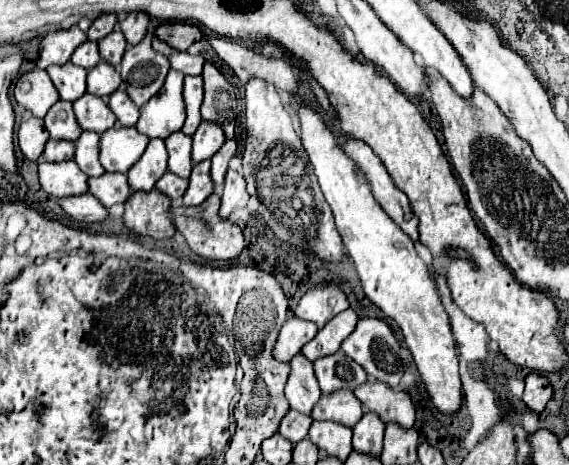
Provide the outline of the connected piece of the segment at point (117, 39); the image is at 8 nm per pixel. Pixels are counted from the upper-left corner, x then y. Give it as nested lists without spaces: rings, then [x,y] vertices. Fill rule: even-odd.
[[[114,29],[110,35],[106,35],[104,39],[98,41],[98,47],[100,47],[100,57],[106,63],[116,67],[122,61],[122,55],[126,51],[126,39],[120,29]]]

